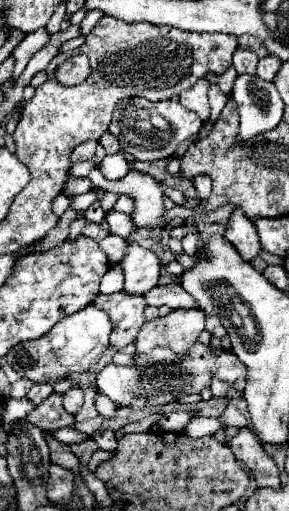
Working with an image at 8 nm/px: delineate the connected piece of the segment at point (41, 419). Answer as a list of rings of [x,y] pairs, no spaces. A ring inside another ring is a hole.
[[[50,394],[42,404],[38,404],[24,420],[16,420],[18,424],[34,424],[40,430],[58,430],[74,424],[74,416],[68,414],[62,406],[62,394]]]

